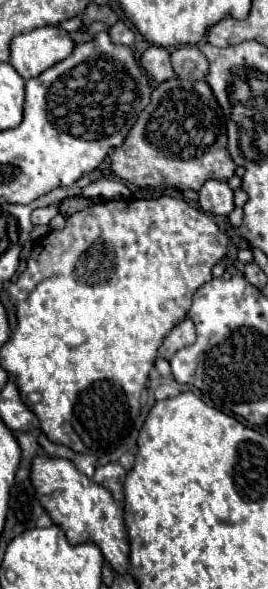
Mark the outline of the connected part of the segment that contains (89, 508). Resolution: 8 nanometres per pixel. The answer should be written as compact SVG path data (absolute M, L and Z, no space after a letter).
M45 455L33 459L31 483L35 495L39 495L37 501L49 513L53 523L63 527L69 543L95 543L115 571L125 573L129 569L129 539L123 521L123 509L103 485L97 485L87 475L81 475L73 461Z

